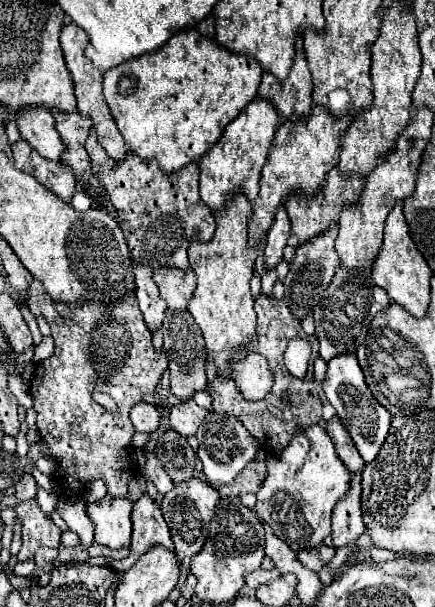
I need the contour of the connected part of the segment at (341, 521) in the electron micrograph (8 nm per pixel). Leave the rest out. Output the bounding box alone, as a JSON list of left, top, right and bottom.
[333,471,365,547]

